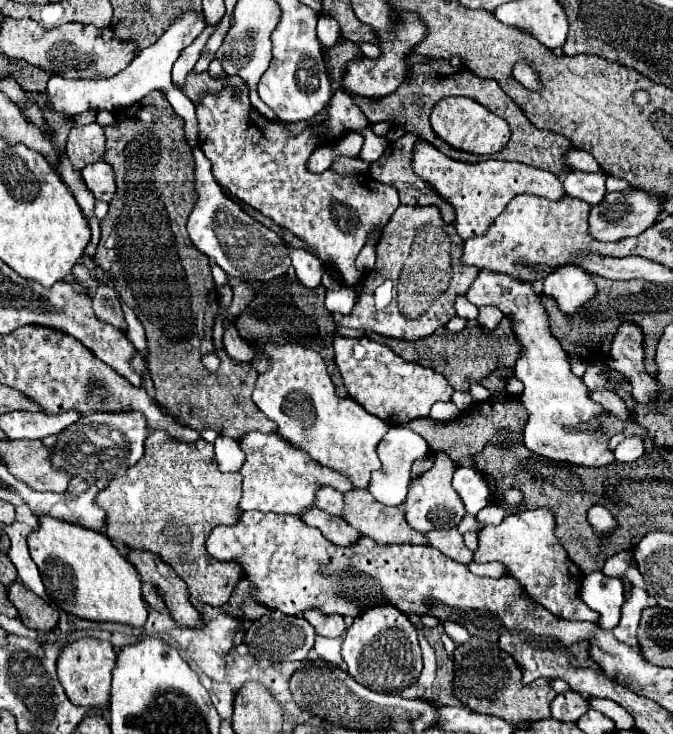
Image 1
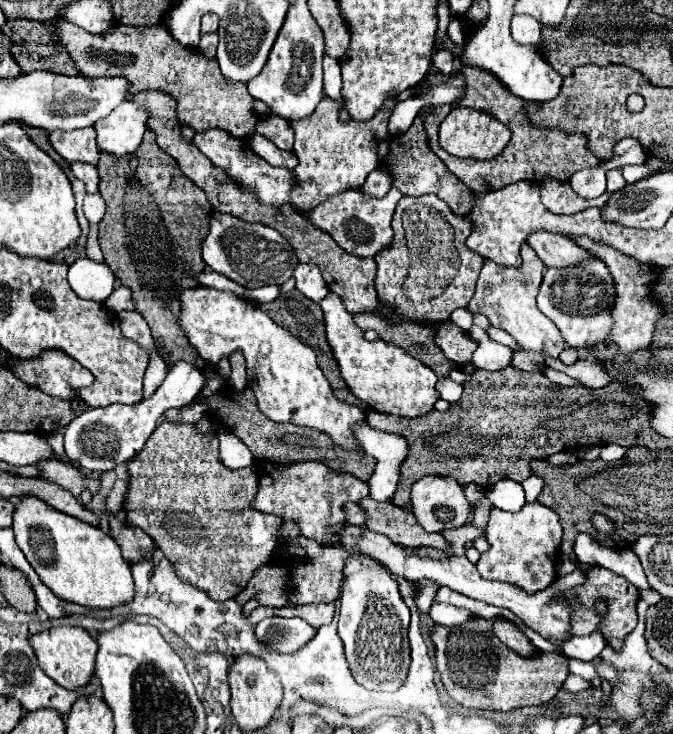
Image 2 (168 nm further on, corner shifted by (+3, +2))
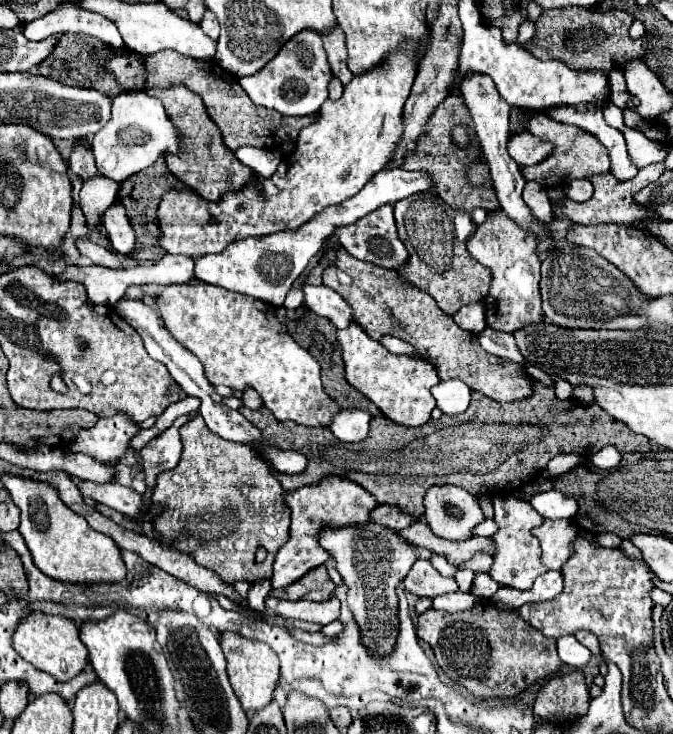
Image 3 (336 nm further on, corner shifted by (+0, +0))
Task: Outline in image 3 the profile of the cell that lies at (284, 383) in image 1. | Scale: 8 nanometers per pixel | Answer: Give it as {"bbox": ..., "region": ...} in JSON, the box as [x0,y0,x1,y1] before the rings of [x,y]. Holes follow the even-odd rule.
{"bbox":[155,282,339,426],"region":[[[203,282],[165,286],[155,302],[167,330],[203,362],[205,374],[213,384],[223,384],[237,392],[253,388],[277,420],[293,420],[303,426],[327,426],[331,414],[339,410],[323,392],[319,362],[291,338],[277,320],[273,306]]]}

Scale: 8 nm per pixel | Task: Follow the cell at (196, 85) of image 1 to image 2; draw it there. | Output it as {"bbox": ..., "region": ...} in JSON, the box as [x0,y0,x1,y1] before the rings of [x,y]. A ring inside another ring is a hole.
{"bbox":[50,20,260,136],"region":[[[56,20],[56,26],[52,28],[50,36],[56,46],[62,46],[70,54],[70,58],[76,64],[76,70],[82,76],[128,76],[128,80],[134,82],[132,94],[144,92],[144,90],[168,92],[176,100],[178,120],[192,126],[196,132],[204,132],[210,128],[224,128],[226,132],[232,132],[232,136],[248,136],[254,132],[254,126],[260,120],[252,110],[254,98],[248,94],[246,84],[232,82],[220,76],[220,68],[216,60],[204,60],[204,56],[198,50],[180,48],[180,44],[176,44],[170,38],[164,26],[142,26],[142,28],[114,26],[104,34],[92,34],[68,20]]]}

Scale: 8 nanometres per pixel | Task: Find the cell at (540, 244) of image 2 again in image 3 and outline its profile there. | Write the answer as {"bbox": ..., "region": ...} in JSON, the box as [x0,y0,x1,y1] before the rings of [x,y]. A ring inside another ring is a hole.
{"bbox":[459,72,543,236],"region":[[[469,72],[463,76],[463,80],[459,82],[459,92],[471,112],[475,130],[477,130],[477,138],[481,140],[483,152],[485,152],[485,160],[489,164],[489,172],[491,172],[491,180],[493,180],[493,188],[497,192],[497,198],[503,206],[503,212],[509,218],[515,218],[515,222],[519,222],[519,226],[527,226],[535,236],[539,236],[539,226],[543,226],[543,222],[535,222],[535,218],[531,218],[531,212],[527,210],[527,204],[521,198],[523,186],[525,186],[525,178],[519,170],[519,166],[515,166],[515,160],[511,160],[511,156],[507,154],[507,140],[509,140],[509,110],[511,106],[507,106],[507,102],[503,102],[503,98],[499,96],[491,76],[487,74],[477,74],[477,72]]]}

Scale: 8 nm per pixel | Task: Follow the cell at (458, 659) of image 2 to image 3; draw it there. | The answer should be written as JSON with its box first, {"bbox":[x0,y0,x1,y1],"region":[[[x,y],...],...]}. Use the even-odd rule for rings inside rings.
{"bbox":[417,600,563,698],"region":[[[477,600],[473,608],[457,614],[429,608],[417,618],[417,636],[431,644],[441,670],[457,684],[465,686],[477,698],[515,698],[529,684],[545,680],[557,674],[563,662],[557,656],[555,638],[543,636],[539,630],[529,626],[517,610],[499,610],[491,600]]]}

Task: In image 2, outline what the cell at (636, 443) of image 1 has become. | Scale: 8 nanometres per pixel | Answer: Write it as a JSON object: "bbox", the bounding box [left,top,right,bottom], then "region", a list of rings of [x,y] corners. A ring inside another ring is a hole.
{"bbox":[600,444,626,462],"region":[[[606,444],[602,446],[602,452],[600,452],[600,458],[604,462],[614,462],[614,460],[620,460],[624,456],[626,448],[624,446],[618,446],[618,444]]]}

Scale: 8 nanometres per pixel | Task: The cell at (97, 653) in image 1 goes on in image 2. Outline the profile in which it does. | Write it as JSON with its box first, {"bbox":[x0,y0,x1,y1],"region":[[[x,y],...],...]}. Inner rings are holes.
{"bbox":[30,626,98,690],"region":[[[58,626],[46,632],[40,632],[36,636],[30,636],[30,644],[34,646],[34,652],[38,656],[40,668],[62,688],[66,690],[78,690],[80,686],[86,686],[90,678],[96,672],[96,652],[98,644],[96,640],[82,628],[76,626]]]}

